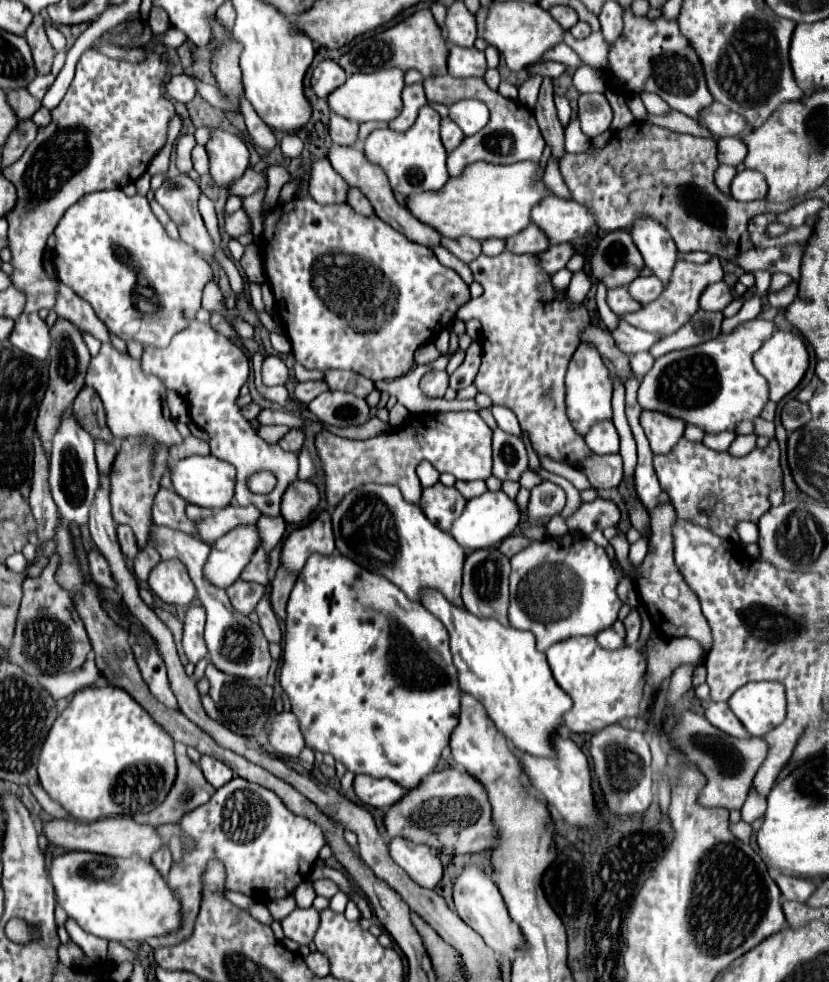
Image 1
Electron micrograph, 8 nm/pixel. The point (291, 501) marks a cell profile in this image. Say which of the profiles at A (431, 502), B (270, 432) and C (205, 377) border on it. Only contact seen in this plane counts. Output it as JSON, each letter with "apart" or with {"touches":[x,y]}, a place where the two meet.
{"A":"apart","B":"apart","C":{"touches":[282,495]}}

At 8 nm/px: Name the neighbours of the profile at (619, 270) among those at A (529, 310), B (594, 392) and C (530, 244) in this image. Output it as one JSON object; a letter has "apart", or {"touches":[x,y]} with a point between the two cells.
{"A":"apart","B":"apart","C":"apart"}

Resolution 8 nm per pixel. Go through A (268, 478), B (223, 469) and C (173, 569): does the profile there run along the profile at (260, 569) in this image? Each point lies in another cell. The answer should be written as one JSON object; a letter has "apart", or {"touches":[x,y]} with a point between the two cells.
{"A":"apart","B":"apart","C":"apart"}

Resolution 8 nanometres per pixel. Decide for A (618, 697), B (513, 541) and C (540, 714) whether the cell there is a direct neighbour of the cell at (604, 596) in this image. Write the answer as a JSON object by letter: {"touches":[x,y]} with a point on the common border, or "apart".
{"A":{"touches":[568,638]},"B":{"touches":[521,550]},"C":{"touches":[531,633]}}

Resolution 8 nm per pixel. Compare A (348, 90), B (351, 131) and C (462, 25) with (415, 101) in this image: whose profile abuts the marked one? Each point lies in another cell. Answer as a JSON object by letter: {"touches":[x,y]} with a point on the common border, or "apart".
{"A":{"touches":[401,108]},"B":"apart","C":"apart"}

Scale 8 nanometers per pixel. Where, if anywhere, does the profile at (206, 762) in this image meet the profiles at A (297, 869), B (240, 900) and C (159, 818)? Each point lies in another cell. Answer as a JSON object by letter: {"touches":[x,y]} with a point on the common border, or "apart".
{"A":{"touches":[227,782]},"B":"apart","C":{"touches":[209,782]}}

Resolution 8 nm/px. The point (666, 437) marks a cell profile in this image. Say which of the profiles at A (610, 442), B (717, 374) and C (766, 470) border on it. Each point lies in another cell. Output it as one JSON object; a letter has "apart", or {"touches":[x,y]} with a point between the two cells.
{"A":"apart","B":{"touches":[665,415]},"C":{"touches":[671,448]}}

